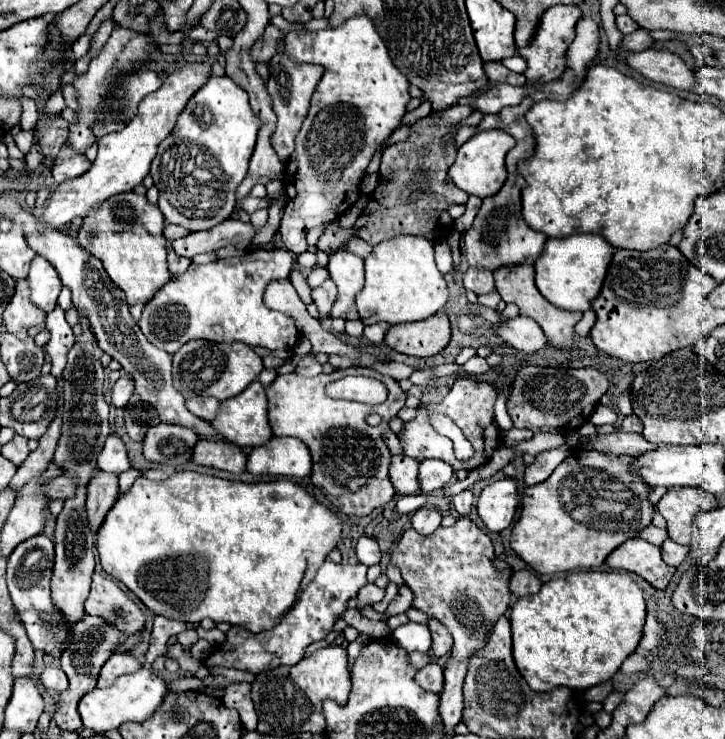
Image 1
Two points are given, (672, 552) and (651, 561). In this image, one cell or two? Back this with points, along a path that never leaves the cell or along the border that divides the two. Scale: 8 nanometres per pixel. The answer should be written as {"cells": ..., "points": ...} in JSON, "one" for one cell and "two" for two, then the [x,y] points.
{"cells":"two","points":[[661,548],[663,561],[667,563],[667,565],[672,565],[676,568]]}

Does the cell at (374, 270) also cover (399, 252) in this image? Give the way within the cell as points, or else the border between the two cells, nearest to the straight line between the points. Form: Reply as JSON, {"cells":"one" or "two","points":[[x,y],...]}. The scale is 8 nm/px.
{"cells":"one","points":[[389,268]]}

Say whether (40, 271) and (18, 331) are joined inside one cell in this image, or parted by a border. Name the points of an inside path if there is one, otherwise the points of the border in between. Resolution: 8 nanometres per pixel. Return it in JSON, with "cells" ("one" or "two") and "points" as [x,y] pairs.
{"cells":"two","points":[[27,278],[30,287],[31,303],[39,307],[39,309],[42,309],[46,314]]}

